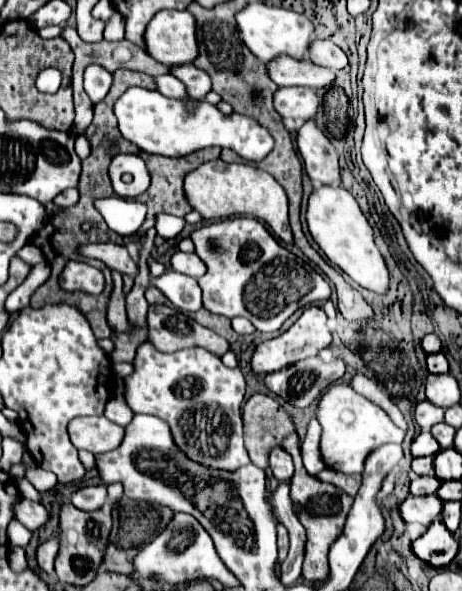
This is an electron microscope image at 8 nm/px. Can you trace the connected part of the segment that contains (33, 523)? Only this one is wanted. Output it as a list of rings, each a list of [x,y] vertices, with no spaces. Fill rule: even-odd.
[[[20,499],[20,503],[16,505],[16,517],[30,531],[38,531],[40,527],[44,527],[48,523],[50,513],[46,511],[46,507],[42,503],[34,503],[34,501],[28,501],[28,499]]]

